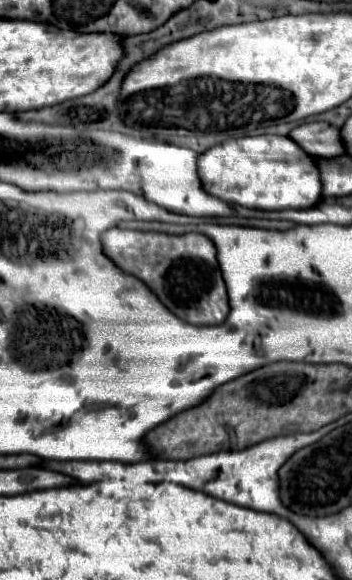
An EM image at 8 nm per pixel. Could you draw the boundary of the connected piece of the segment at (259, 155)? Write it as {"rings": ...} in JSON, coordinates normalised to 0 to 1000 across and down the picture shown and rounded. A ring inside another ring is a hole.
{"rings":[[[736,233],[639,243],[565,271],[565,309],[582,329],[639,350],[713,360],[878,360],[912,343],[901,281],[827,236]]]}

